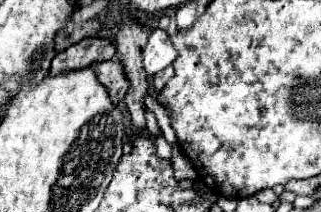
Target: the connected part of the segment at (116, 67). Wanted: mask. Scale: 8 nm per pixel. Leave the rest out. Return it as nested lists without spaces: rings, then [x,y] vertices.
[[[118,59],[96,63],[96,65],[92,65],[92,71],[98,75],[98,81],[108,89],[108,95],[112,97],[114,103],[118,101],[118,95],[126,95],[130,83],[126,81]]]

